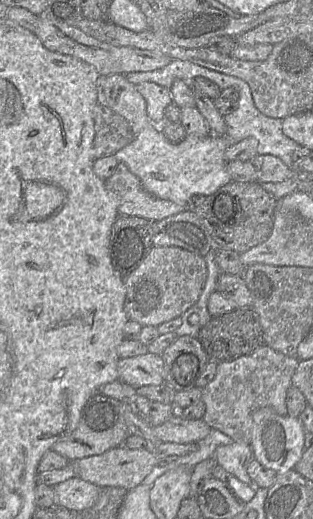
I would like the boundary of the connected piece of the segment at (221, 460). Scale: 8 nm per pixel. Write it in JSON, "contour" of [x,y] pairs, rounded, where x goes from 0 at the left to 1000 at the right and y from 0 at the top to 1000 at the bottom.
{"contour":[[[748,850],[732,857],[696,859],[684,873],[684,886],[693,896],[796,934],[812,934],[789,909],[792,896],[805,884],[805,863],[780,852]]]}

